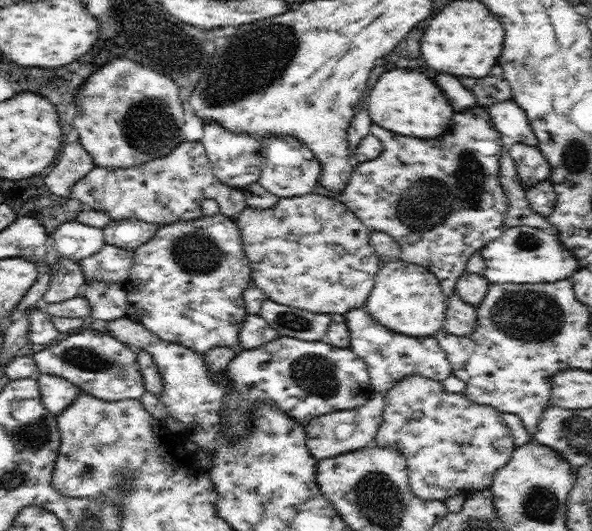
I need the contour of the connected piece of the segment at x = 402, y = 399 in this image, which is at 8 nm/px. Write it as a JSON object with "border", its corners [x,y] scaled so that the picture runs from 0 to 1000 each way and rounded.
{"border":[[[694,704],[667,719],[649,740],[645,798],[635,815],[632,836],[666,842],[686,861],[691,913],[696,927],[718,944],[750,944],[760,934],[784,930],[828,917],[834,893],[867,859],[873,844],[867,817],[855,802],[850,778],[833,765],[797,757],[780,740],[764,740],[750,731],[747,718]]]}

